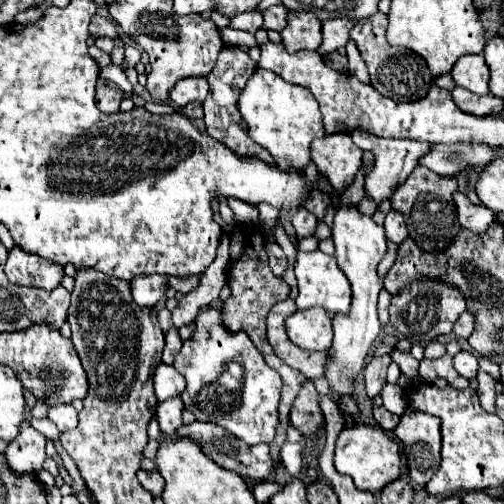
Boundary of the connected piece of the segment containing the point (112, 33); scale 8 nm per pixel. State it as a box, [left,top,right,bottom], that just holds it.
[90,16,120,40]

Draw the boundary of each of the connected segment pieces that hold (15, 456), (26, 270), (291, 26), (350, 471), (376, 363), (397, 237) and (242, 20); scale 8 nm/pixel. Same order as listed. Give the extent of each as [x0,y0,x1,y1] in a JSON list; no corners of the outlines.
[[6,422,46,476],[4,244,64,290],[280,10,322,52],[334,424,400,492],[364,354,392,398],[384,210,408,244],[230,10,264,32]]

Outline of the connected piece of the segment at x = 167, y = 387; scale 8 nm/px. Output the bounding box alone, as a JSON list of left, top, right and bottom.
[154,364,186,402]

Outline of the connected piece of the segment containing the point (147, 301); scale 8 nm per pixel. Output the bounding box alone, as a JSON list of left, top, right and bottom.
[130,274,168,306]

